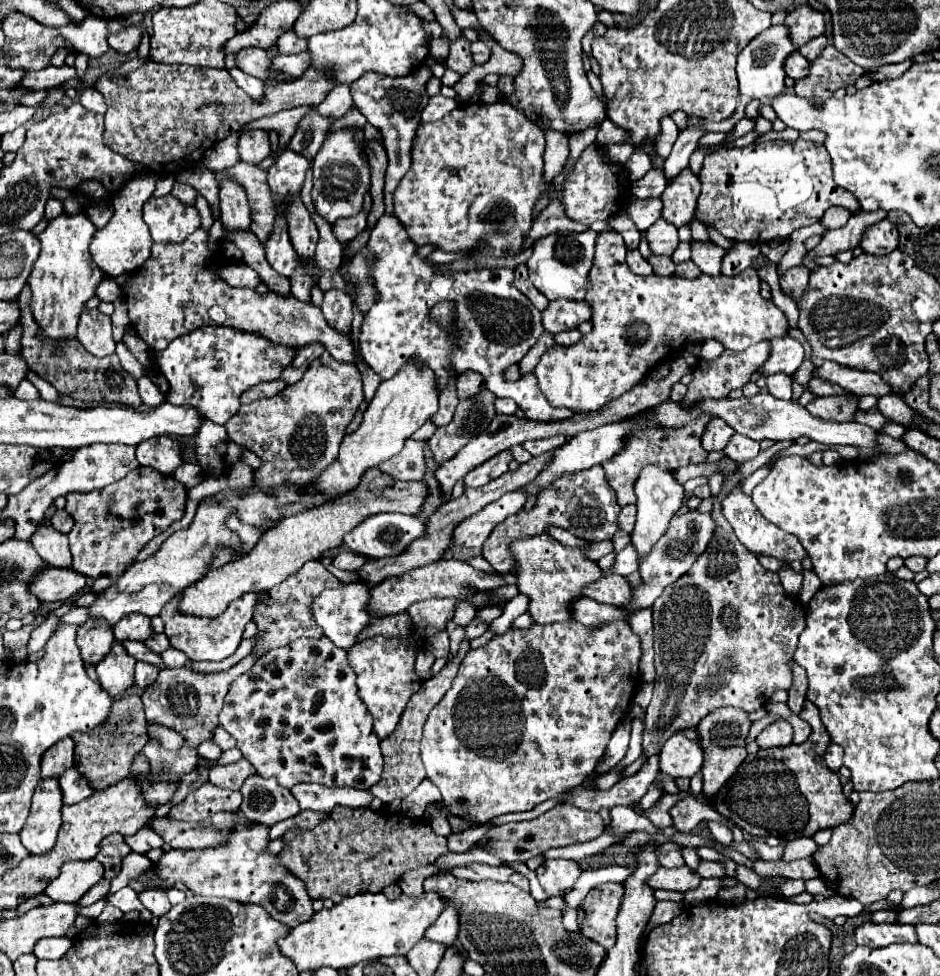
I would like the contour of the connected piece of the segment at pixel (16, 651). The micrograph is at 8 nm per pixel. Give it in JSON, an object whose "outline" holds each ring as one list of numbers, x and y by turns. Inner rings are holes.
{"outline":[[37,616,33,624,23,626,23,628,19,628,19,630,15,630,15,632,7,632,7,630,3,632,5,646,13,650,13,660,15,660,15,662,25,662,25,660,27,660,27,650,25,650,25,646,27,646,29,634,37,628,39,622,43,622,43,616]]}

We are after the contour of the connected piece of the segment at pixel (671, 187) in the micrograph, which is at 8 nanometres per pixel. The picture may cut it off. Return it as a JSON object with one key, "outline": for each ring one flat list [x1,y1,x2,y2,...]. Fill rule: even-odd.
{"outline":[[687,168,673,182,667,184,663,192,663,218,677,228,687,224,697,208,697,198,701,194,699,178]]}

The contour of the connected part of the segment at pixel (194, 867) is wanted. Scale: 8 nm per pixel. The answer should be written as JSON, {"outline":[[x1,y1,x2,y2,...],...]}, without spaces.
{"outline":[[237,816,227,840,215,848,167,850,157,860,157,876,163,890,173,888,177,882,183,882,193,894,221,896,243,904,259,904,273,918,285,922,287,926,303,924,315,914,311,896,307,894,307,886,297,876,289,874,289,870,281,864,279,854,269,852,269,840,271,838,267,826,249,826,247,818]]}

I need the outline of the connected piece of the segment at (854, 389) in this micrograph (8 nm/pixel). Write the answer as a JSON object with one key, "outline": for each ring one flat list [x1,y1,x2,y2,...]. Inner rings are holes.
{"outline":[[825,362,821,370,815,370,813,376,829,378,831,382,837,382,845,392,851,392,855,396,887,396,895,394,895,390,875,372,861,372,861,370,849,370,845,366,837,366,833,362]]}

